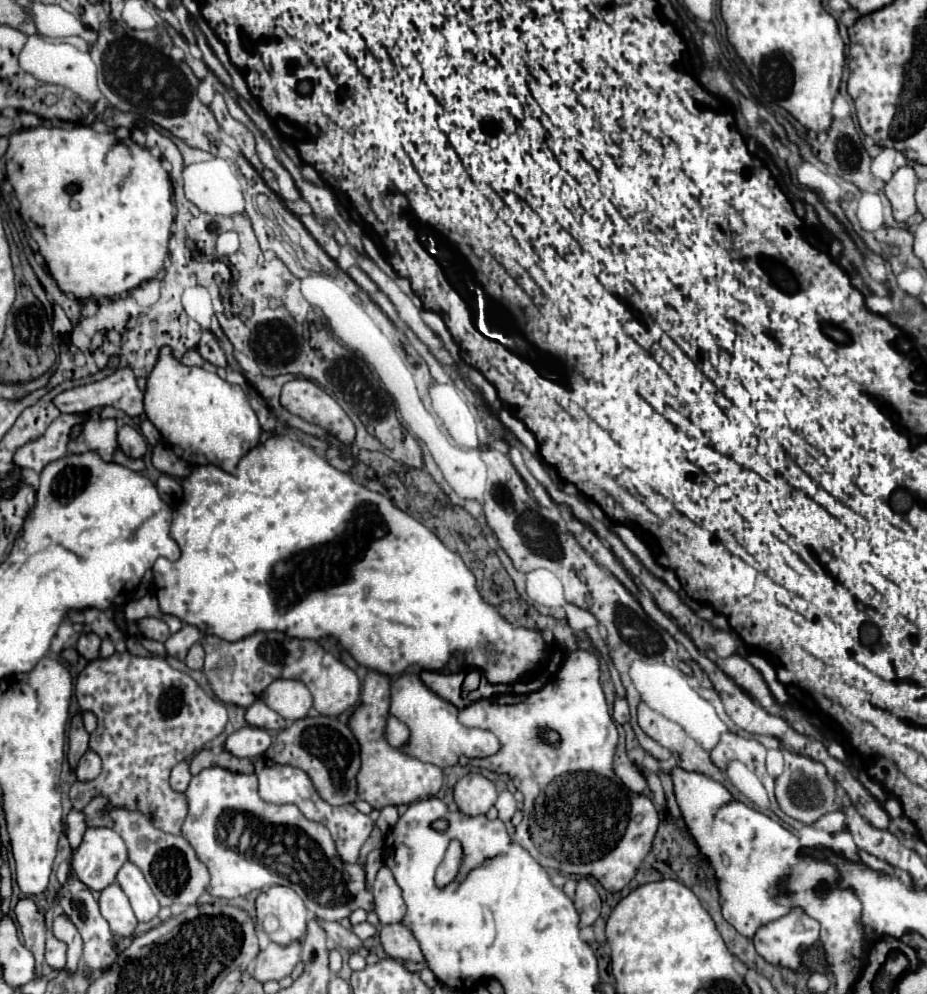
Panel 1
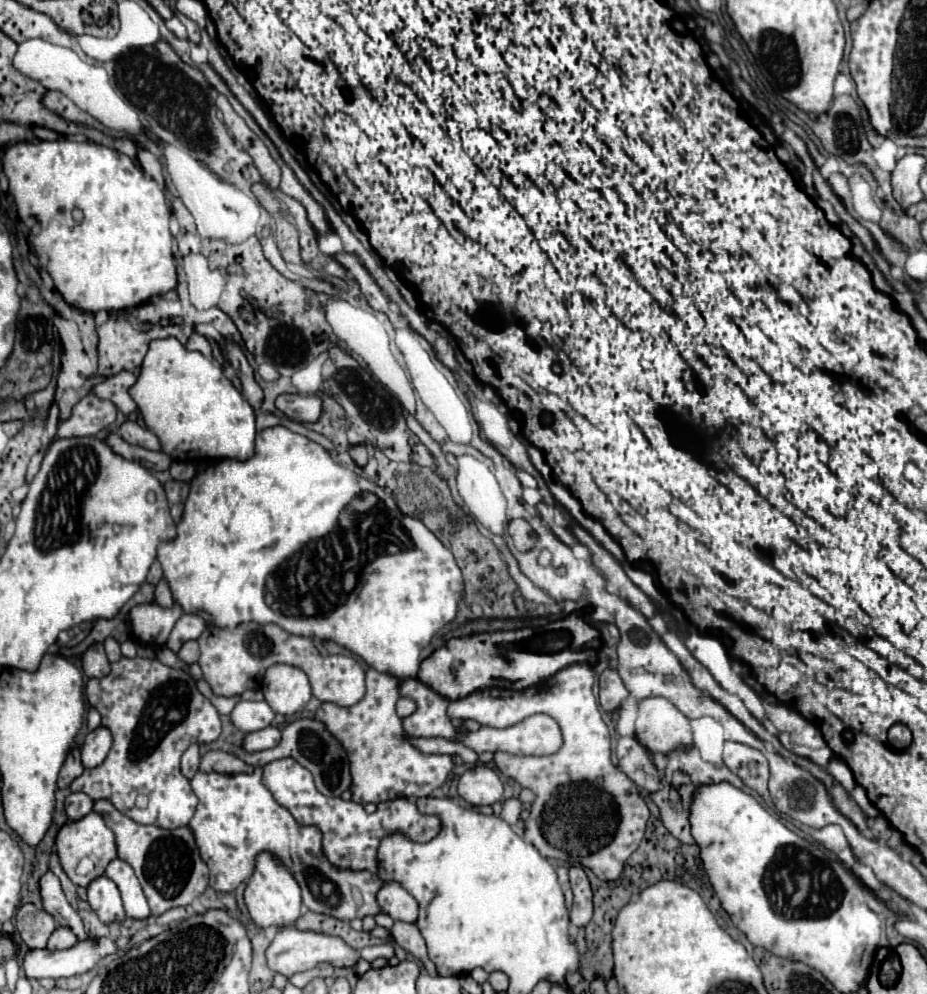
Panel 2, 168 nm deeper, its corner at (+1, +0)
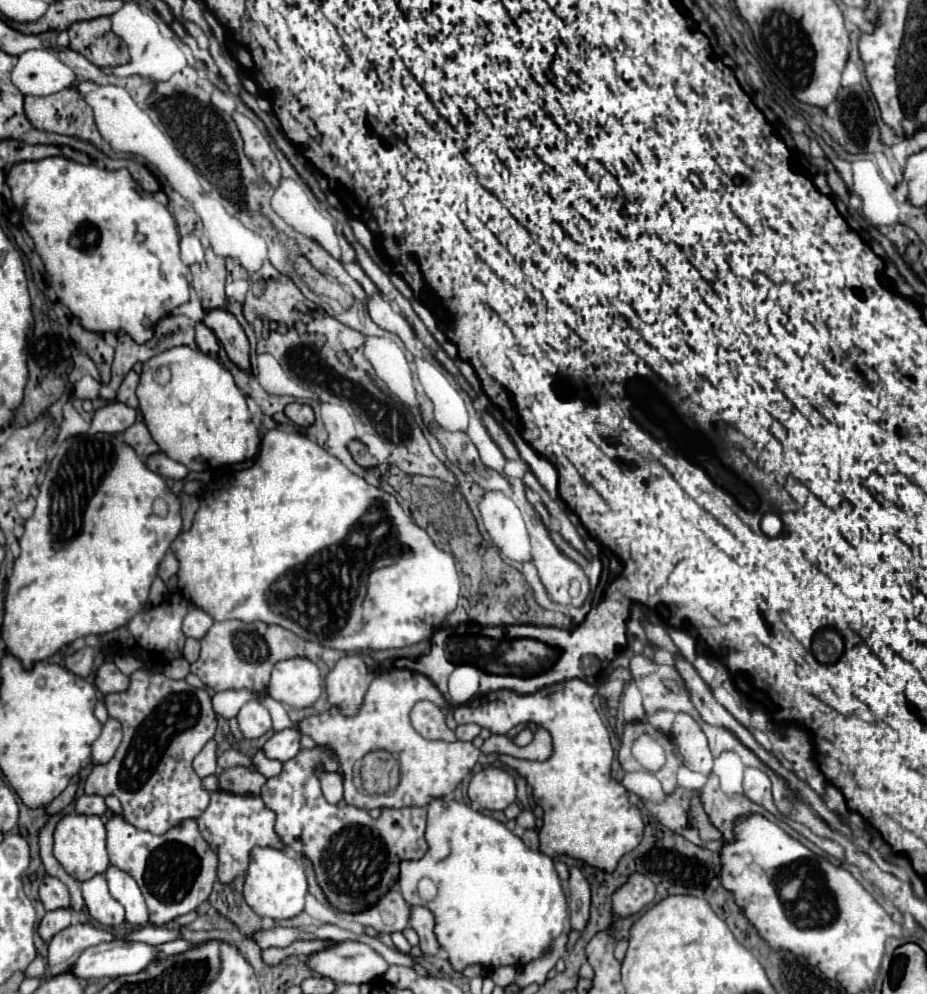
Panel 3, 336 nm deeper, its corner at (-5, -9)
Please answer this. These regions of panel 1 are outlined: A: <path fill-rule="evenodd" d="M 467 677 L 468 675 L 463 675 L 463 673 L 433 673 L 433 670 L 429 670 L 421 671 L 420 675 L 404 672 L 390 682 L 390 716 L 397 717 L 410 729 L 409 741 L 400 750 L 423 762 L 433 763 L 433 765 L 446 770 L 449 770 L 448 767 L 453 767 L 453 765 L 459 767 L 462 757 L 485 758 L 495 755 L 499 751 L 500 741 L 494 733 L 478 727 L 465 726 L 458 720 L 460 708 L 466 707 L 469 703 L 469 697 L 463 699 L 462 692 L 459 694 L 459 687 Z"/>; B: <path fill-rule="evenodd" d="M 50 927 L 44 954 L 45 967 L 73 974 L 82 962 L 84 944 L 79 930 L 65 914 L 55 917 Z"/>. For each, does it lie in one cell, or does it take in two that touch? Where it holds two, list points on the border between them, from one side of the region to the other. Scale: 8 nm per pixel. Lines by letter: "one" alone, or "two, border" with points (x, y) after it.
A: two, border (420, 675), (420, 680), (433, 692), (459, 708)
B: two, border (50, 932), (67, 946), (65, 970)

